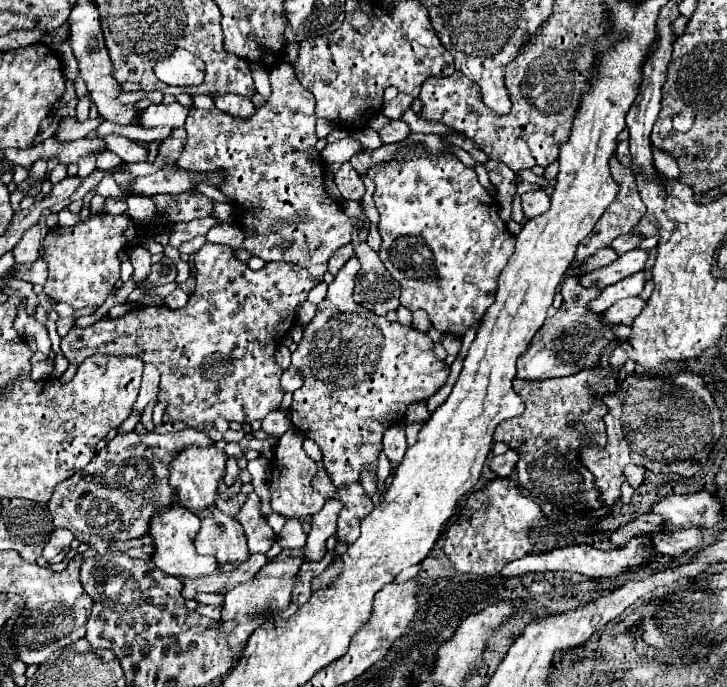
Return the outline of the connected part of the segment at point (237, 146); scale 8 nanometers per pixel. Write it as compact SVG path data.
M286 61L270 71L270 85L272 95L266 99L264 107L256 109L254 119L232 119L218 109L192 109L184 125L188 131L188 141L178 159L178 165L190 171L222 169L226 173L226 187L222 187L222 191L236 203L236 217L240 217L238 223L246 233L244 249L264 261L296 263L304 267L316 281L322 281L324 273L328 271L328 259L334 255L334 251L352 241L352 233L362 225L362 221L348 217L322 187L324 169L320 165L320 153L314 147L318 141L314 131L314 95L300 85L292 65Z

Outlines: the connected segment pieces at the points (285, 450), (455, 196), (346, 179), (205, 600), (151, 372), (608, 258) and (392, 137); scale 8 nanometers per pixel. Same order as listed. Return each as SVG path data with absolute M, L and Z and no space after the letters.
M290 427L280 439L278 439L278 447L276 447L276 457L272 463L272 481L270 481L270 505L272 511L288 517L288 519L300 519L306 515L314 515L318 513L326 499L322 499L322 495L318 495L312 487L310 487L310 479L314 477L314 461L306 455L306 451L302 449L302 441L304 435L296 431L296 427Z
M454 153L406 163L390 161L372 167L366 175L376 185L372 199L380 211L380 259L390 275L400 283L400 305L410 311L424 309L434 329L464 337L464 333L484 315L486 307L494 303L496 279L514 253L516 237L500 219L500 205L478 183L476 171L464 167Z
M344 161L340 165L340 169L334 175L334 183L336 183L338 191L342 193L342 197L348 199L348 201L360 201L364 197L364 193L366 193L364 181L358 175L358 171L352 167L350 161Z
M202 593L198 594L194 600L199 604L220 605L224 603L224 595L220 593Z
M144 365L144 375L142 375L142 389L140 395L134 403L134 413L142 413L146 409L146 405L156 399L158 393L158 383L160 383L160 375L152 365Z
M606 247L606 249L598 251L598 253L594 255L594 259L588 259L586 265L582 267L582 271L594 271L594 269L600 269L600 267L604 267L604 265L608 265L608 263L614 263L616 259L618 259L618 253L616 253L612 247Z
M398 119L398 121L390 121L384 129L380 129L380 137L382 137L382 143L398 143L402 139L406 139L406 135L410 133L410 127Z

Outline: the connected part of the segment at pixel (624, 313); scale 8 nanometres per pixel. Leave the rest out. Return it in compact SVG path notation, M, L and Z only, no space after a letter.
M640 297L620 299L610 309L604 311L604 321L610 323L610 325L618 325L618 323L632 325L632 319L638 317L638 313L644 309L644 305L646 305L646 301L640 299Z

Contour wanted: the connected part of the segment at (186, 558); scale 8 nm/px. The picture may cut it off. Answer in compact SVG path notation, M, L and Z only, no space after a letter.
M178 503L154 511L152 519L150 519L150 527L148 527L148 535L154 539L154 553L152 553L152 561L156 563L158 569L162 569L168 575L176 575L176 577L200 577L200 575L210 575L212 571L216 571L216 559L214 557L200 557L194 551L194 537L200 529L200 519L192 513L186 511L184 507L180 507Z

